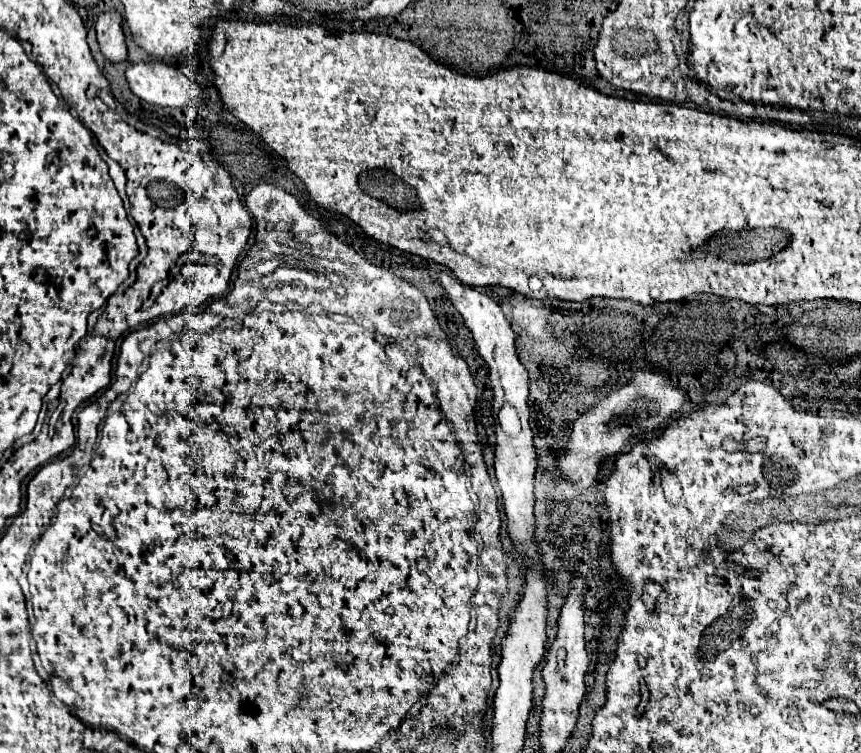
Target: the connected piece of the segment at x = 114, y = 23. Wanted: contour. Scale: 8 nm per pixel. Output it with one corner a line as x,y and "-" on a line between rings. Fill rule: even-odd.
103,12
97,20
97,42
101,48
101,54
113,62
121,64
127,62
127,46
125,36
121,30
121,16
119,12

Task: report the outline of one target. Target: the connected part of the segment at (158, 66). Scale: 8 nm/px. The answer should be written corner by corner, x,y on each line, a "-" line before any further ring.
163,62
131,64
125,72
131,92
141,100
163,108
201,106
203,90
177,68

